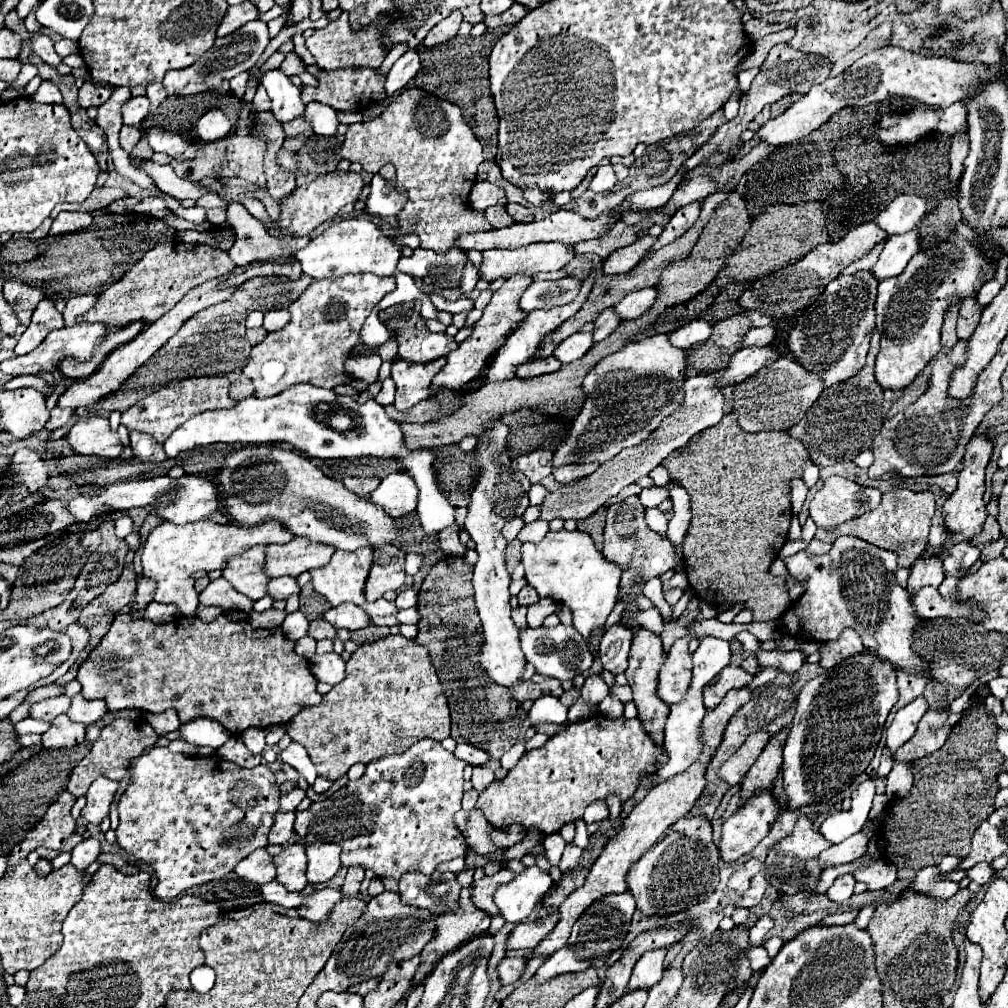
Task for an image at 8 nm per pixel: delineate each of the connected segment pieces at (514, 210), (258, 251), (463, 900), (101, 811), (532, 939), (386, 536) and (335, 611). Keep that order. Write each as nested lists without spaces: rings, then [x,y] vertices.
[[[509,203],[509,215],[517,223],[531,223],[533,221],[533,213],[527,207],[517,205],[517,203]]]
[[[231,203],[229,211],[227,211],[227,219],[233,225],[235,233],[237,233],[237,241],[229,251],[229,257],[233,259],[235,265],[249,265],[253,261],[263,261],[267,257],[277,257],[277,255],[291,255],[297,251],[297,247],[293,249],[293,245],[297,243],[287,243],[281,245],[281,239],[271,237],[262,223],[253,217],[249,211],[245,211],[243,205],[239,203]]]
[[[471,885],[461,889],[459,909],[455,913],[443,913],[437,919],[437,937],[421,951],[421,965],[415,973],[413,983],[421,983],[439,959],[453,949],[461,947],[467,939],[477,933],[485,933],[491,925],[491,917],[485,911],[479,911],[471,901]]]
[[[99,777],[97,781],[93,781],[93,785],[87,791],[87,805],[83,807],[81,815],[93,823],[93,825],[101,825],[101,821],[105,817],[109,817],[109,805],[115,797],[119,789],[119,781],[111,781],[107,777]]]
[[[551,913],[549,917],[543,917],[539,921],[525,921],[521,925],[517,925],[507,941],[509,949],[527,949],[527,947],[535,947],[539,945],[539,941],[543,941],[543,937],[547,937],[547,933],[551,933],[551,929],[555,927],[555,921],[559,921],[559,913]]]
[[[261,445],[233,451],[225,457],[217,475],[217,487],[227,517],[239,525],[279,521],[293,535],[303,535],[343,551],[361,547],[381,549],[399,537],[395,519],[381,505],[351,493],[343,481],[329,479],[297,449]]]
[[[343,603],[339,607],[329,609],[323,615],[323,619],[329,621],[335,629],[349,629],[349,631],[363,629],[369,625],[367,613],[363,609],[359,609],[357,605],[351,605],[351,603]]]

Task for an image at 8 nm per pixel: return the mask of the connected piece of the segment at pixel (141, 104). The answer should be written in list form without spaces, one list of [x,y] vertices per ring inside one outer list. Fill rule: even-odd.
[[[131,97],[123,105],[123,123],[125,125],[139,125],[149,113],[149,99],[147,97]]]

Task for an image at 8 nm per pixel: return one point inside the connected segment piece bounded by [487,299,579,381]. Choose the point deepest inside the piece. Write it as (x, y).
(521, 345)

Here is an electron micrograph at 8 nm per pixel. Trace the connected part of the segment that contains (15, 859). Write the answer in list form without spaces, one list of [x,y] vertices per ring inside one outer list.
[[[63,793],[45,813],[45,817],[37,823],[35,829],[31,829],[27,833],[27,837],[13,847],[9,859],[7,859],[7,871],[11,873],[15,865],[19,865],[19,861],[27,859],[27,855],[31,851],[35,851],[37,847],[47,847],[47,849],[63,849],[67,837],[75,831],[75,819],[71,817],[71,807],[75,803],[75,797],[71,793]]]

